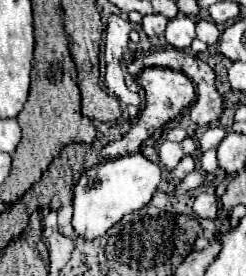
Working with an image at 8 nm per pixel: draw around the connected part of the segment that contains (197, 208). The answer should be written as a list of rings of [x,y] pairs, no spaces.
[[[205,192],[205,194],[199,194],[195,198],[193,212],[195,212],[197,218],[211,218],[211,220],[215,220],[217,218],[217,210],[219,210],[219,206],[217,206],[217,196],[215,194]]]

